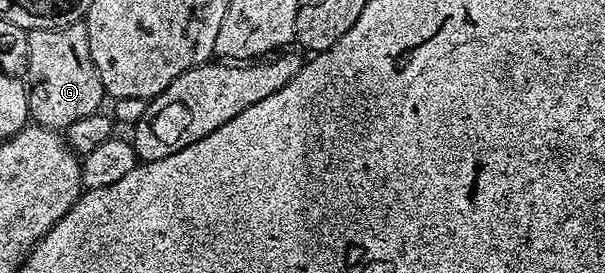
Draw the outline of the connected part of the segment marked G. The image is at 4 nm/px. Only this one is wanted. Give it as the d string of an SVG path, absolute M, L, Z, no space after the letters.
M83 21L72 22L62 28L29 30L28 72L28 117L35 125L57 132L67 131L74 120L90 116L106 102L104 85L92 63L88 28Z

